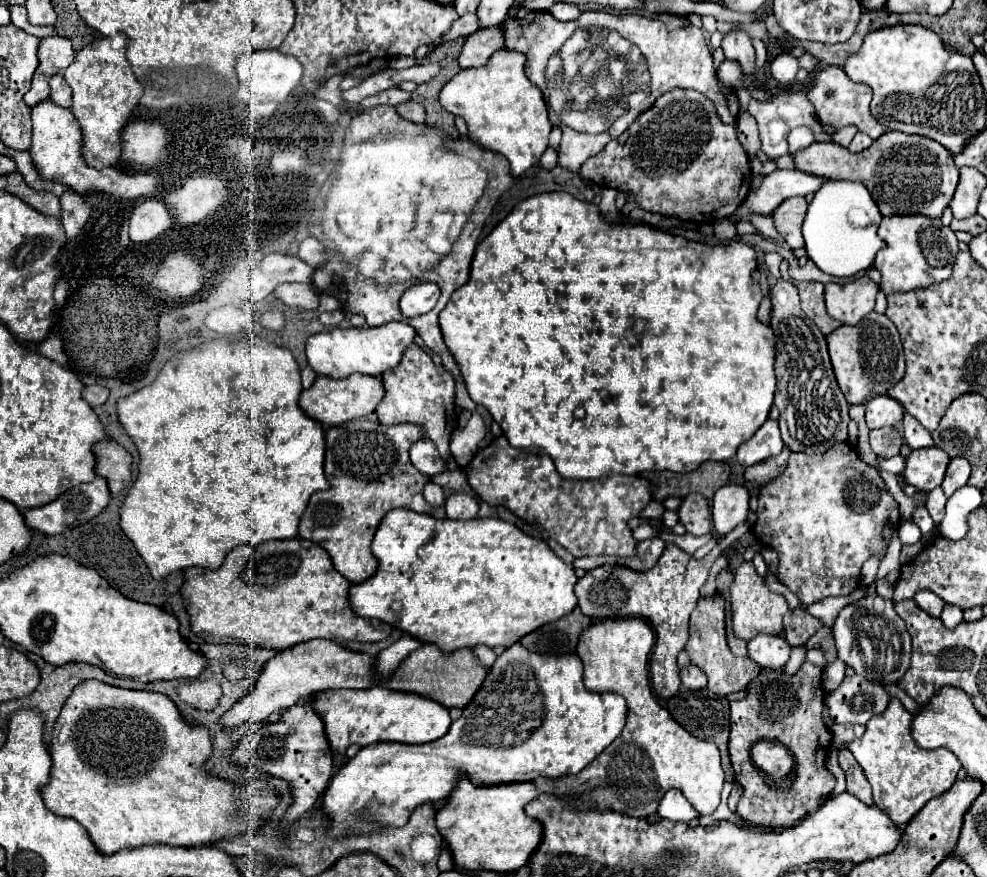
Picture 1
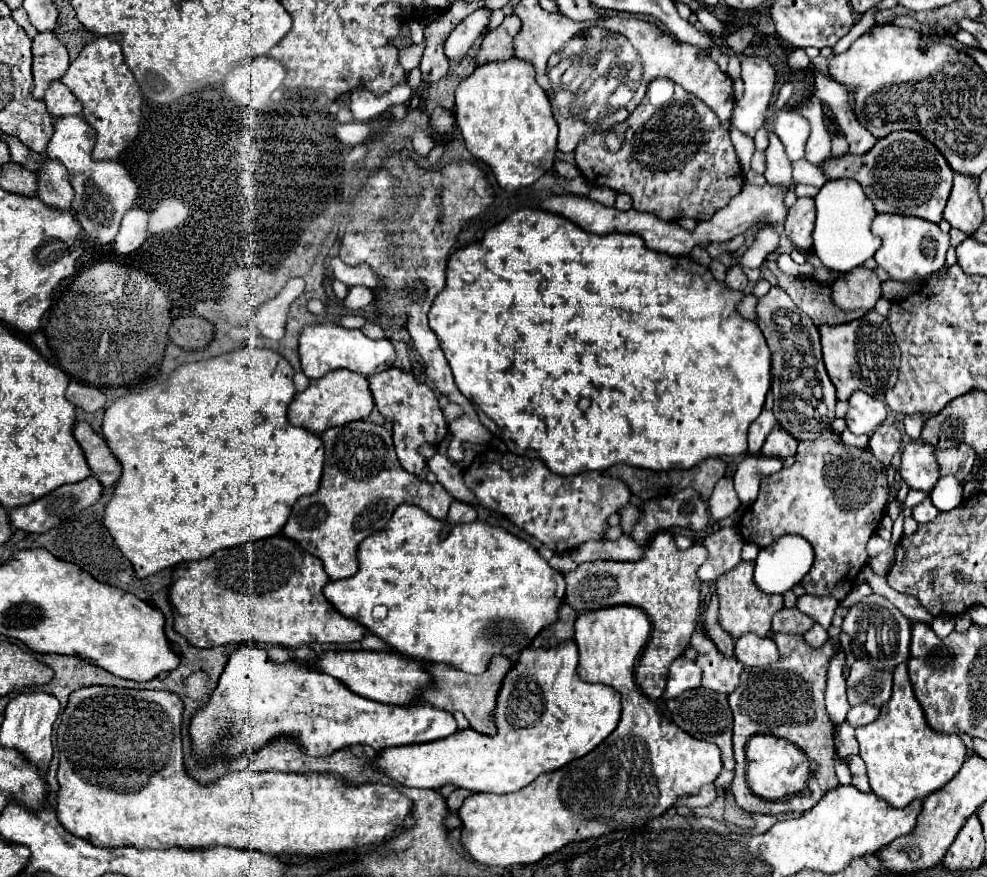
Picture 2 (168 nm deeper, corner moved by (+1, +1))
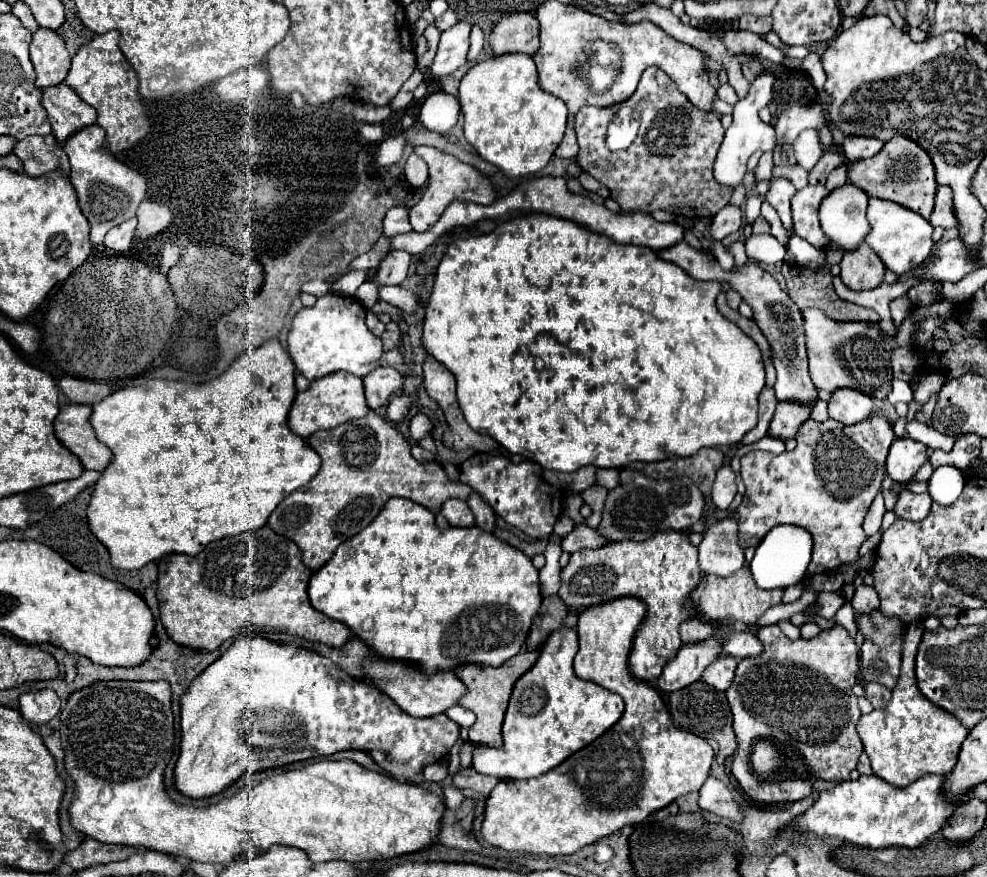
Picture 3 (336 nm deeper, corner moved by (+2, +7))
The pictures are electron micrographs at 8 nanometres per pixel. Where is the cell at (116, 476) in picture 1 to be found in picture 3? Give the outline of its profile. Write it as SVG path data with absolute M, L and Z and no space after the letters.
M68 405L62 407L56 417L56 435L82 461L84 469L104 471L110 465L112 451L96 439L90 425L90 405Z

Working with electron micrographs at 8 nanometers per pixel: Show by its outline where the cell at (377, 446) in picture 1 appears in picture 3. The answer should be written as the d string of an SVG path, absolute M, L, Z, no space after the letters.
M368 411L368 415L364 415L362 419L356 421L346 421L334 429L322 429L314 435L308 437L308 445L322 457L322 467L320 471L310 479L310 483L302 489L296 489L294 493L290 493L270 515L268 525L278 533L284 535L288 539L294 539L298 543L298 547L302 549L302 561L306 561L306 565L312 571L318 571L320 567L326 565L326 561L332 559L334 551L338 549L340 543L348 541L350 537L354 537L356 533L360 533L364 527L368 527L376 515L382 511L382 507L386 505L388 499L392 497L408 497L412 501L422 503L424 507L428 507L432 513L436 513L438 523L444 521L438 515L438 507L452 497L458 499L466 499L470 495L470 487L464 483L454 483L448 481L444 469L440 463L430 461L430 463L418 463L412 453L410 453L410 445L408 441L380 415L376 415L374 411Z

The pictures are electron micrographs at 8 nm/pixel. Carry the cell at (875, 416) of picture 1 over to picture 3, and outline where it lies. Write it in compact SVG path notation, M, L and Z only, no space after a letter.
M838 389L832 393L832 399L828 403L830 419L836 419L844 425L856 425L858 421L864 421L874 415L874 401L856 391L856 389Z

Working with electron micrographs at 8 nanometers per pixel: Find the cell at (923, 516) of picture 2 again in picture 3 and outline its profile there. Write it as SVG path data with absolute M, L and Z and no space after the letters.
M902 491L898 495L894 513L896 513L896 517L902 517L908 521L922 521L930 513L930 505L932 505L932 499L928 493L916 495L912 491Z

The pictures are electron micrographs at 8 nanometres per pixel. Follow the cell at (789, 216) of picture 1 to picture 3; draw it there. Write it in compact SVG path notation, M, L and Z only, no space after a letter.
M804 187L796 191L792 197L792 219L794 219L794 233L814 247L826 247L826 235L822 235L818 223L818 205L826 197L826 187Z

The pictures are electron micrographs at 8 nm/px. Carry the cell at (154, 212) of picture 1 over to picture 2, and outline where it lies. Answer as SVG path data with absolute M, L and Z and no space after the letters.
M131 209L125 213L125 217L121 221L121 229L119 229L115 243L113 243L113 249L119 255L127 255L145 243L147 219L149 219L149 213L143 209Z

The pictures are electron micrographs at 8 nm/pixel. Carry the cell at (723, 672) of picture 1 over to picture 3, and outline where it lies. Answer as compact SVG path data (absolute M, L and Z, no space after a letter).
M726 653L718 655L718 659L706 667L702 679L720 689L720 691L726 691L730 685L732 685L732 679L734 679L734 671L736 671L736 665L738 665L738 659L736 657L730 657Z

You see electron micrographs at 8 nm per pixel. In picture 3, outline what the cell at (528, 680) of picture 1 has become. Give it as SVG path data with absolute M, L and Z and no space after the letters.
M574 627L554 631L542 647L536 663L516 681L506 709L502 737L504 745L494 749L472 743L472 767L498 779L540 777L568 755L592 743L610 729L624 711L624 699L574 673L572 659L578 653L578 635Z

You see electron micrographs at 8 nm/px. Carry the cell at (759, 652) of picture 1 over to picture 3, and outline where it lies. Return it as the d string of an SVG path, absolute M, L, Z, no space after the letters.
M738 631L732 633L724 643L724 653L744 659L744 657L756 657L762 653L762 643L752 631Z

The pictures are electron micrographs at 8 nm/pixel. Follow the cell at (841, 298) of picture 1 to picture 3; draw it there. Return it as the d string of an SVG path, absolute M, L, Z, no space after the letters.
M862 243L858 251L850 251L850 255L842 257L840 277L852 291L876 289L884 279L884 263L866 243Z

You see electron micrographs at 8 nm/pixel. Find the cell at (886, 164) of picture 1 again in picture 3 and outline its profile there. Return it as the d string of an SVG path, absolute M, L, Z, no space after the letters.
M896 135L890 141L886 141L880 153L876 153L874 157L848 163L848 181L864 189L870 197L894 201L902 207L916 211L924 219L930 219L934 211L934 199L936 199L936 189L938 189L934 163L930 155L918 143L902 135Z

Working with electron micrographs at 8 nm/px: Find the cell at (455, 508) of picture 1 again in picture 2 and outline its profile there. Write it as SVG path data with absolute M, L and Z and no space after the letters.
M453 501L451 507L449 507L449 513L443 521L449 523L449 525L457 525L457 523L473 523L475 519L477 519L475 507L461 503L461 501Z

